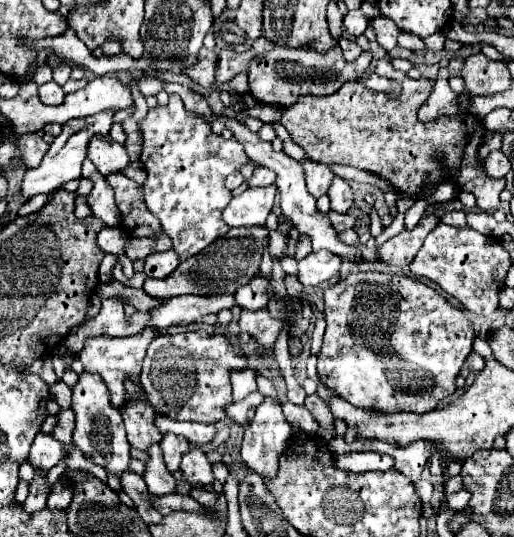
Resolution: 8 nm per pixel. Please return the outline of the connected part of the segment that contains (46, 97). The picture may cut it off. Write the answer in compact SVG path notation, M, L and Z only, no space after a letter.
M47 82L47 84L41 84L39 86L39 98L41 98L43 104L57 106L57 104L63 102L65 92L63 92L63 88L57 82Z

